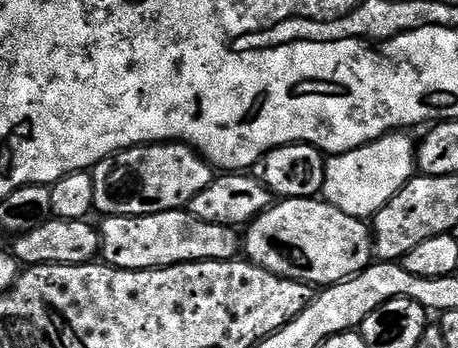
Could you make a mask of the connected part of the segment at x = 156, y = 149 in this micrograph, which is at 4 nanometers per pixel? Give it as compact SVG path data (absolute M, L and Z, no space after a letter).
M153 142L149 146L130 146L117 154L102 158L93 168L93 200L95 210L103 216L145 216L157 212L169 212L190 207L193 196L201 188L209 188L213 177L213 167L196 150L182 142Z

